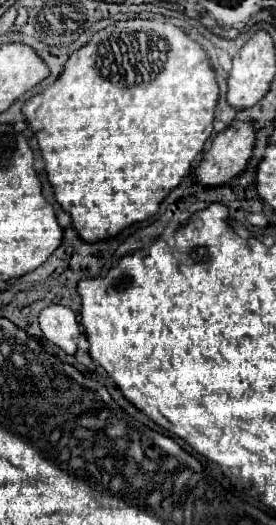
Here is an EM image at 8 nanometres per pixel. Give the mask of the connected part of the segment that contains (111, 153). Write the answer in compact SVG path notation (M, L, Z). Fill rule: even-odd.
M128 19L128 21L116 21L112 25L108 25L106 29L98 31L90 43L86 43L82 49L78 49L76 53L70 55L70 59L64 65L64 71L60 73L60 77L56 79L56 83L52 87L48 87L46 91L30 97L22 109L22 113L26 115L30 129L34 131L42 157L46 161L46 173L48 179L56 191L56 201L62 205L64 211L70 213L72 223L76 227L76 231L80 233L80 237L88 243L94 241L102 241L106 237L114 237L118 235L124 227L136 223L136 221L144 221L152 215L152 211L156 211L156 207L164 201L164 197L180 185L180 181L188 175L192 161L196 159L196 155L202 151L206 139L212 135L214 131L214 109L216 109L216 101L218 101L218 83L216 83L216 73L212 69L212 63L208 59L208 53L204 51L204 47L194 41L188 33L184 33L180 27L166 23L166 21L156 21L156 19Z

